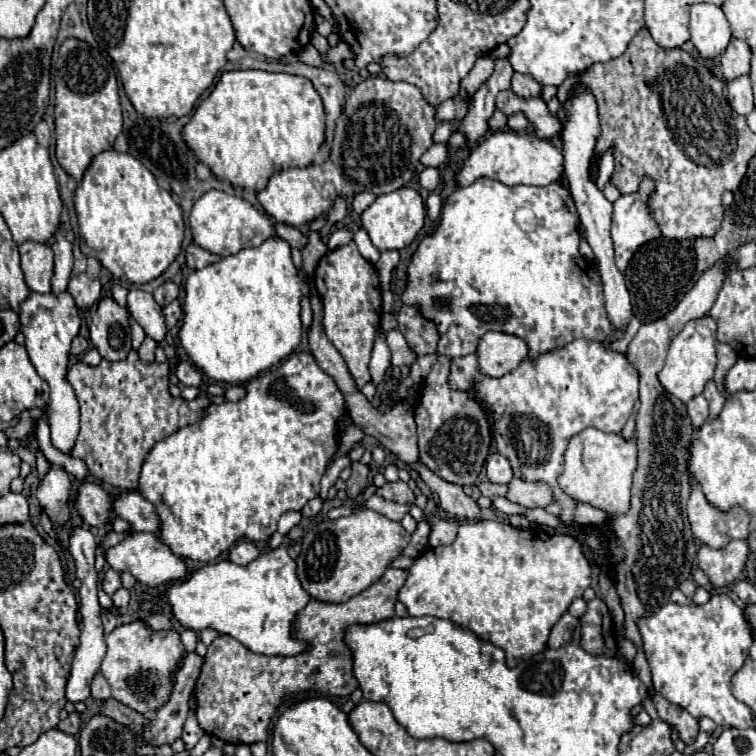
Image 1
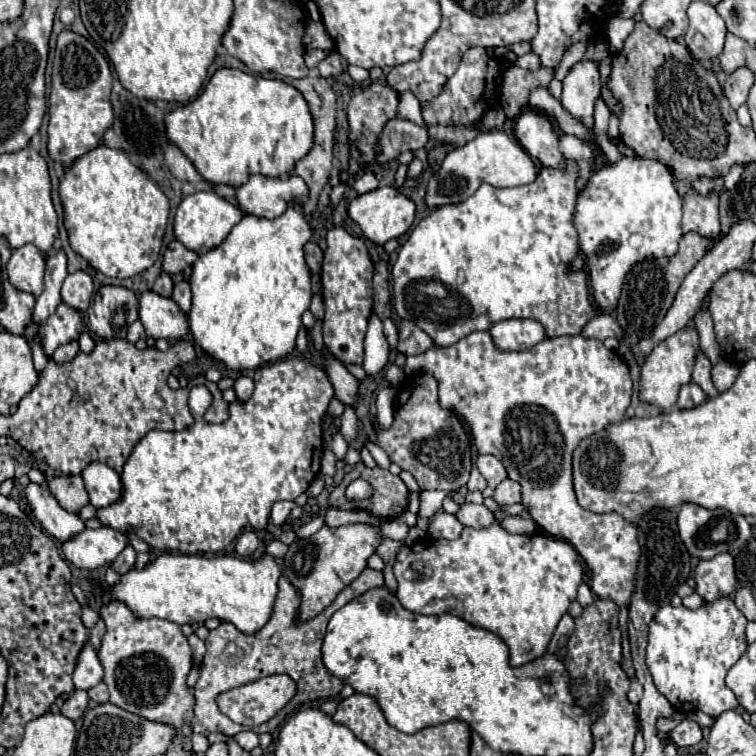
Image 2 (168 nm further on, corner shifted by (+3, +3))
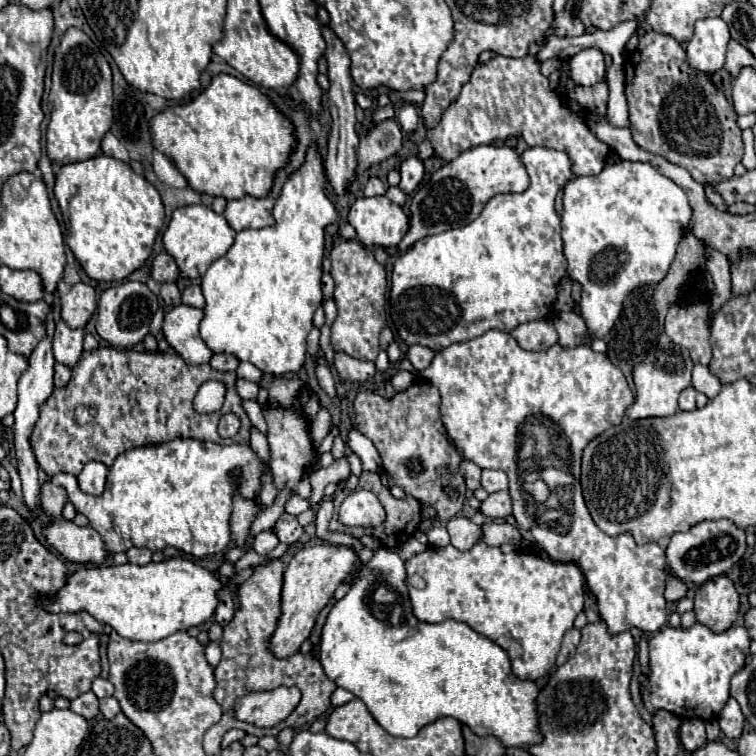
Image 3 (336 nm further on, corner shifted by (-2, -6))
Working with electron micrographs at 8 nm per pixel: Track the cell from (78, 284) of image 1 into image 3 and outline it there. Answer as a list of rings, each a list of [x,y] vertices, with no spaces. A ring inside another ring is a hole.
[[[77,283],[61,295],[61,319],[73,329],[85,327],[95,309],[97,295],[95,289],[87,283]]]

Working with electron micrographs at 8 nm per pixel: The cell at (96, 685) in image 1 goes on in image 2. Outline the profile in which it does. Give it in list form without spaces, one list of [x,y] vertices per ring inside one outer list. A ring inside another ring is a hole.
[[[100,682],[100,684],[96,684],[94,688],[88,690],[88,696],[90,696],[94,702],[104,704],[104,702],[108,702],[108,686],[106,686],[104,682]]]

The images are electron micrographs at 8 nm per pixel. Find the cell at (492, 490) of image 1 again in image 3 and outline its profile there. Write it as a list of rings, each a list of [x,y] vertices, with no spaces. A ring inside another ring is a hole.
[[[463,461],[463,465],[461,465],[461,473],[465,475],[467,489],[475,491],[475,489],[481,487],[481,467],[477,467],[473,461]]]

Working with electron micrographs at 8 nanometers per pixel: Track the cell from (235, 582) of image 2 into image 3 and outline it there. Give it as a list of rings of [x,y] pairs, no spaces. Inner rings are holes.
[[[181,557],[161,563],[147,563],[143,567],[131,563],[117,567],[91,567],[69,575],[67,585],[53,601],[45,603],[45,609],[53,613],[87,611],[97,621],[111,625],[121,637],[149,643],[177,631],[187,631],[189,627],[209,623],[219,605],[217,593],[225,587],[225,579],[219,579],[211,571]]]

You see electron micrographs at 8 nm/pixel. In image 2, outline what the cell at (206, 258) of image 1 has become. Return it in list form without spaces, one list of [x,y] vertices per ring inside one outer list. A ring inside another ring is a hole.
[[[172,240],[162,256],[162,270],[168,274],[178,274],[184,268],[192,266],[196,260],[198,260],[196,252],[190,252],[178,240]]]

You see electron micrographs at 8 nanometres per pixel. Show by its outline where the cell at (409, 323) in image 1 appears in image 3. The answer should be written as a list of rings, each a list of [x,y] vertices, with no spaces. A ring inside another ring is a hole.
[[[411,345],[409,351],[407,351],[407,359],[411,361],[411,365],[413,365],[417,371],[425,369],[425,367],[433,361],[433,357],[435,357],[435,351],[431,351],[431,349],[425,347],[425,345]]]

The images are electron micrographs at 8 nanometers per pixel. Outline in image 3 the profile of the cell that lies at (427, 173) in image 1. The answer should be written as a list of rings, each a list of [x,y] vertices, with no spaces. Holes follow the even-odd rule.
[[[409,157],[405,159],[401,165],[399,165],[399,171],[401,171],[401,183],[399,187],[409,195],[411,191],[415,191],[415,187],[421,183],[423,175],[425,175],[425,169],[423,169],[423,163],[417,159],[417,157]]]

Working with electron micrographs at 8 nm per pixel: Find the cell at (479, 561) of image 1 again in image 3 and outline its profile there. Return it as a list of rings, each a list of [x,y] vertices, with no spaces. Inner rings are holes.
[[[483,541],[475,543],[469,551],[459,551],[453,545],[429,547],[427,551],[407,559],[405,569],[413,615],[419,621],[441,623],[445,619],[455,619],[467,623],[473,631],[489,637],[509,653],[513,673],[519,679],[535,681],[555,667],[561,639],[565,631],[573,627],[575,617],[583,611],[585,577],[581,569],[575,563],[559,563],[537,553],[503,553],[499,547],[489,547]],[[413,583],[425,583],[425,587],[417,589]]]

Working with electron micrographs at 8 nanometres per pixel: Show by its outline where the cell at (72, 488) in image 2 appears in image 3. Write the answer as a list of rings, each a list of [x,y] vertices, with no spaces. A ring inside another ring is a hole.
[[[43,483],[43,489],[41,489],[41,497],[43,497],[43,509],[45,513],[53,515],[55,519],[61,517],[63,513],[63,507],[67,505],[69,497],[67,497],[67,491],[63,487],[57,487],[53,483]]]

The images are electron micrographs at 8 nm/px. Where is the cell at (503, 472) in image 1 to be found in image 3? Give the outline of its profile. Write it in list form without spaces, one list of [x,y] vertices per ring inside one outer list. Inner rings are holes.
[[[483,469],[481,487],[483,487],[487,493],[505,491],[505,489],[509,489],[509,481],[507,481],[507,475],[505,475],[503,471],[497,471],[497,469]]]

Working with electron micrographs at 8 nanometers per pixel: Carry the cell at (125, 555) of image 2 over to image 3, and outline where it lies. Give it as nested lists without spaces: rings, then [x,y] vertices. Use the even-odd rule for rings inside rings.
[[[133,547],[133,549],[127,551],[129,563],[133,563],[133,565],[147,565],[151,561],[151,555],[153,553],[149,549],[137,549],[137,547]]]

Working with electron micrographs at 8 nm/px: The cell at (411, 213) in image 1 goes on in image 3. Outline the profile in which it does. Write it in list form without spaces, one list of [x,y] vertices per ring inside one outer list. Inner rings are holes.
[[[385,195],[357,199],[349,223],[365,247],[395,247],[409,231],[409,217]]]

